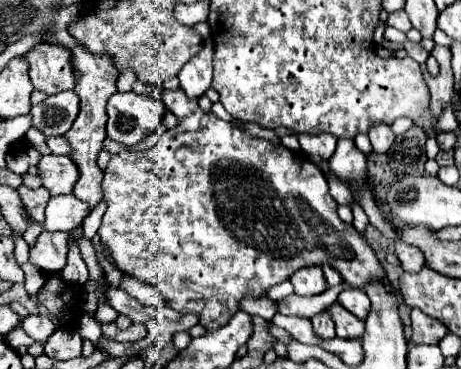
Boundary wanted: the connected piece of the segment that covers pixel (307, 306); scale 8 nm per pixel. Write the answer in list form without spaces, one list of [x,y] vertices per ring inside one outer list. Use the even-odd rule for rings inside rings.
[[[340,283],[336,287],[329,287],[325,292],[320,295],[312,297],[301,297],[296,294],[292,294],[280,301],[278,301],[278,312],[284,315],[300,316],[310,319],[315,314],[323,311],[332,303],[337,300],[337,297],[342,291],[350,285],[346,283]]]

